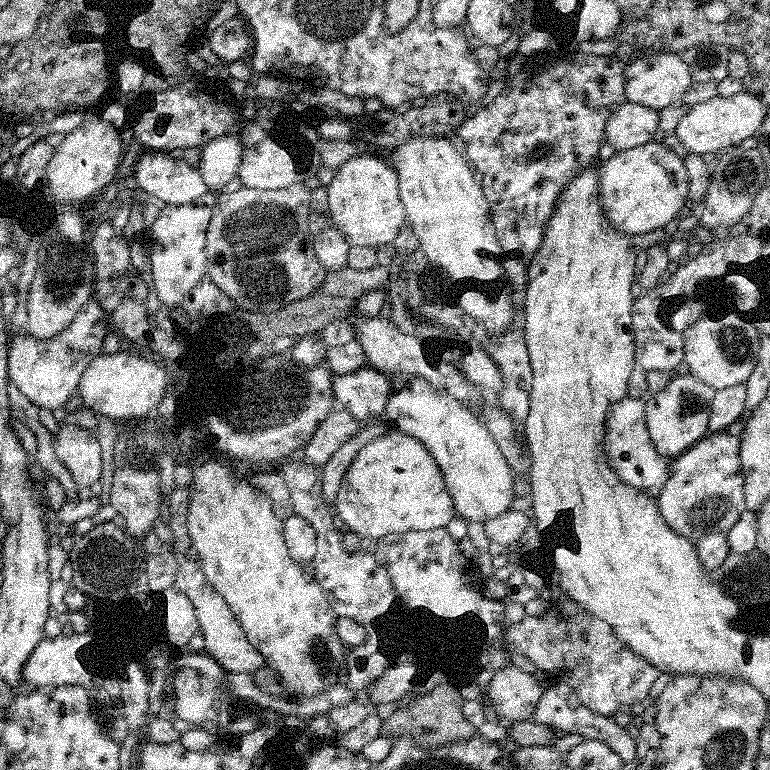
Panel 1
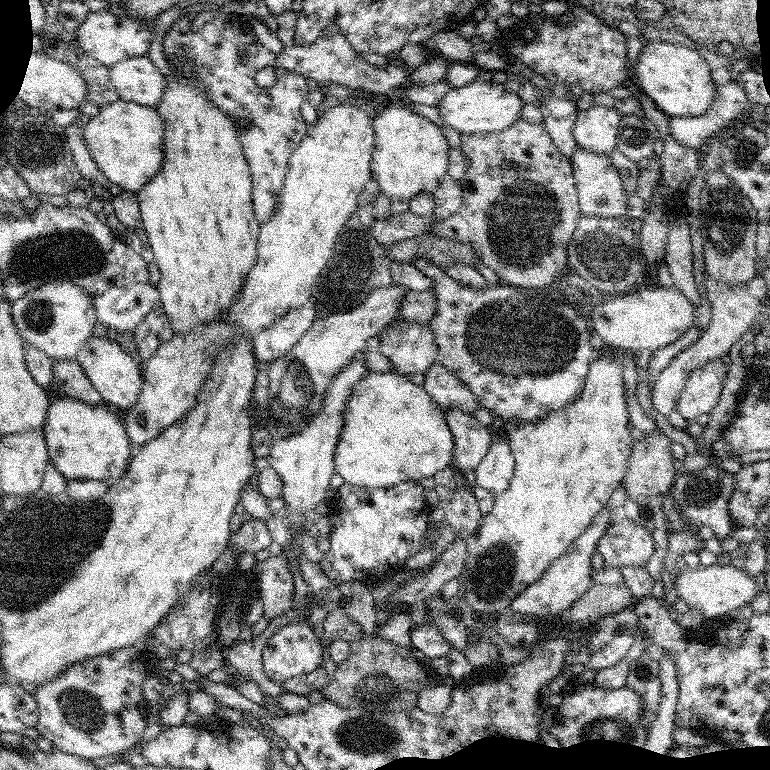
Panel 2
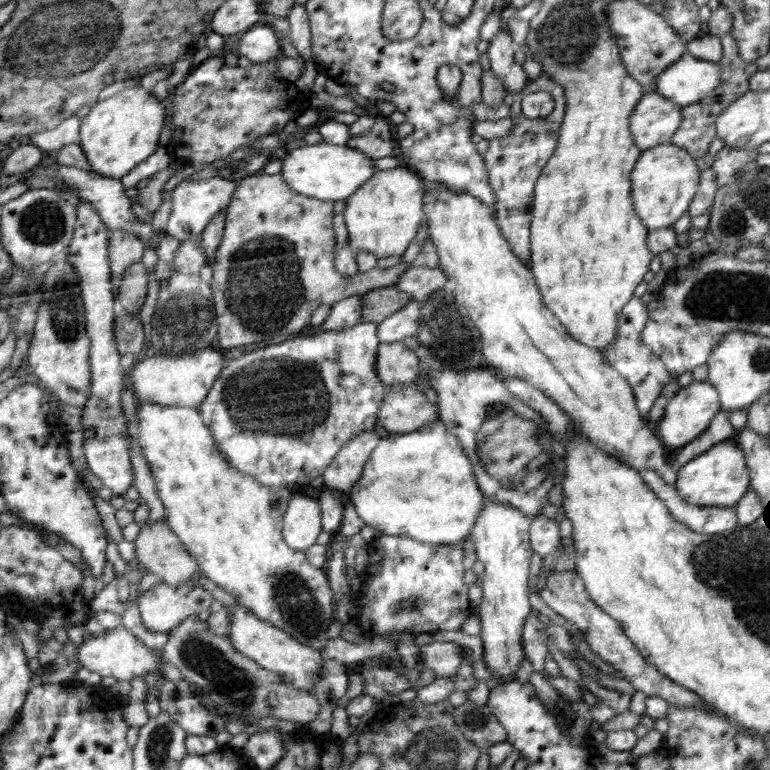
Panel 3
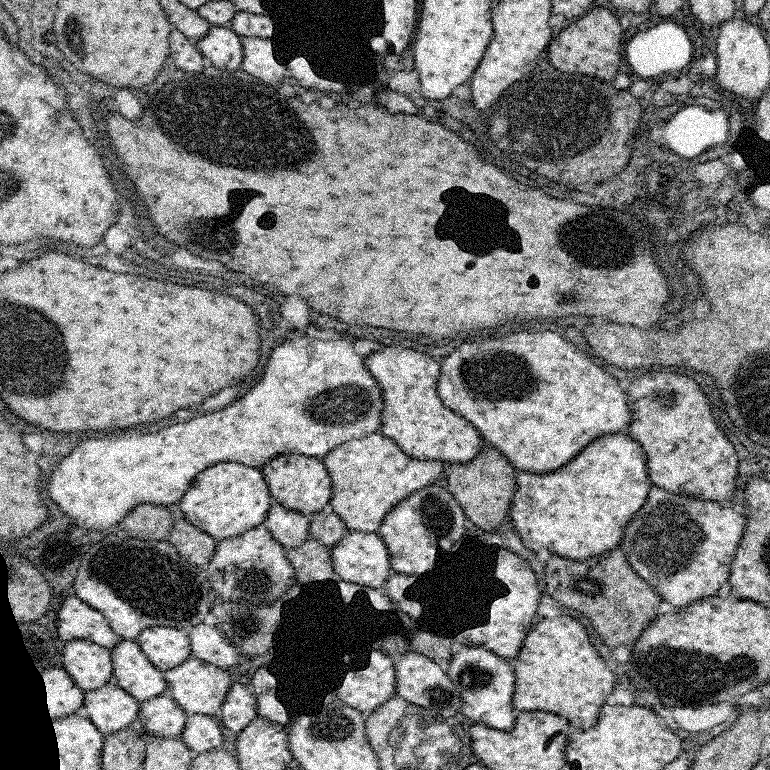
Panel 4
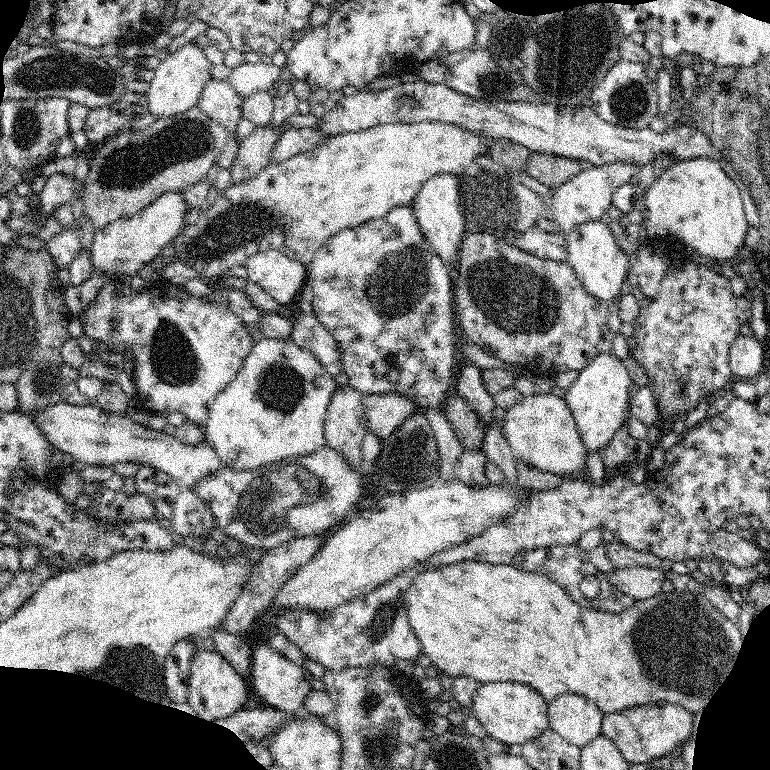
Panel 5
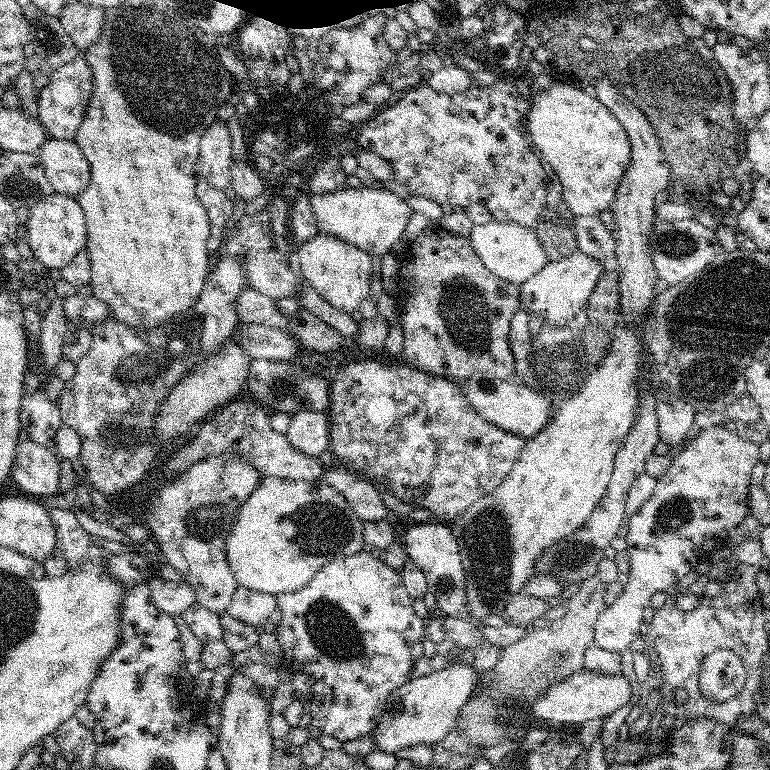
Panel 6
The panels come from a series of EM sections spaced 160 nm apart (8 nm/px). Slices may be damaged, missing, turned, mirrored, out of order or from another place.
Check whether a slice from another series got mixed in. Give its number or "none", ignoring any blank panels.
4

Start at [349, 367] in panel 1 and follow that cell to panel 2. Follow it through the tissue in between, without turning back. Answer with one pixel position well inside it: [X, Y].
[418, 306]

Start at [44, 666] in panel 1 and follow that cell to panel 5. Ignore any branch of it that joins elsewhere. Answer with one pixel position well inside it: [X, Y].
[176, 86]

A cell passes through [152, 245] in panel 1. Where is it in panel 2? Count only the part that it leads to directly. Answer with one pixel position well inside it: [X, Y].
[599, 192]

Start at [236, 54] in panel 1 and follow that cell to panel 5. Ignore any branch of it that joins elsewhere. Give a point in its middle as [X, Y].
[745, 362]

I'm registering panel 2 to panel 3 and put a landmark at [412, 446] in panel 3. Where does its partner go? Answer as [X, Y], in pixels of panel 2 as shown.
[382, 393]

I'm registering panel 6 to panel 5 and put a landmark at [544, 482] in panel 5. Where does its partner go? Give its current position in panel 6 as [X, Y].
[294, 248]

